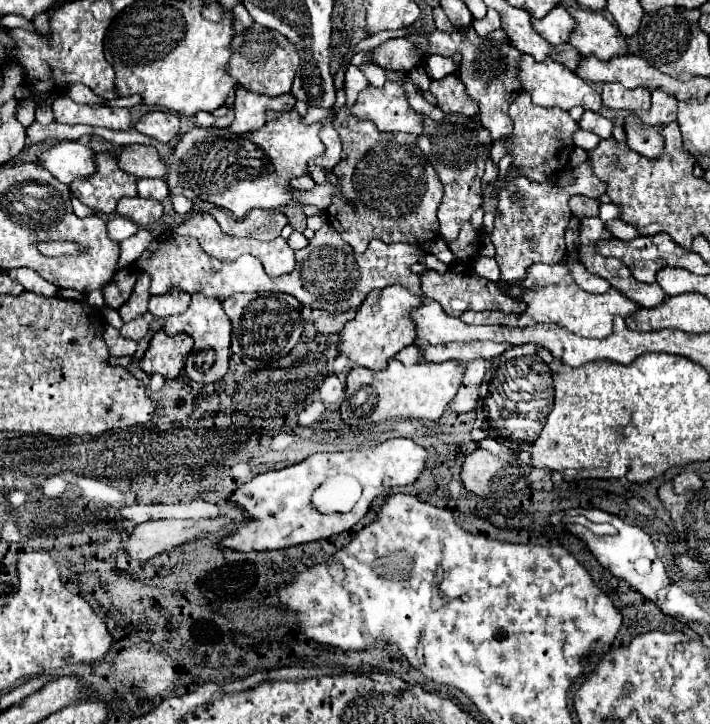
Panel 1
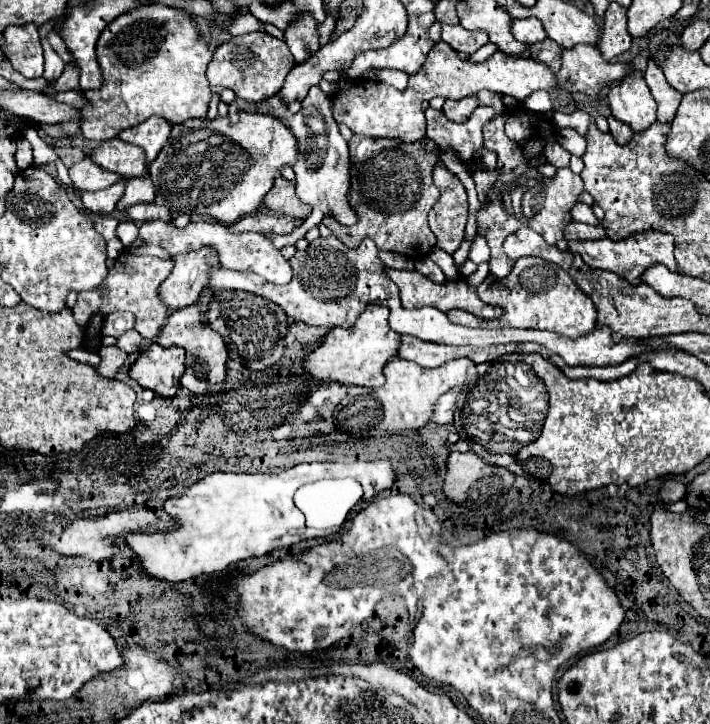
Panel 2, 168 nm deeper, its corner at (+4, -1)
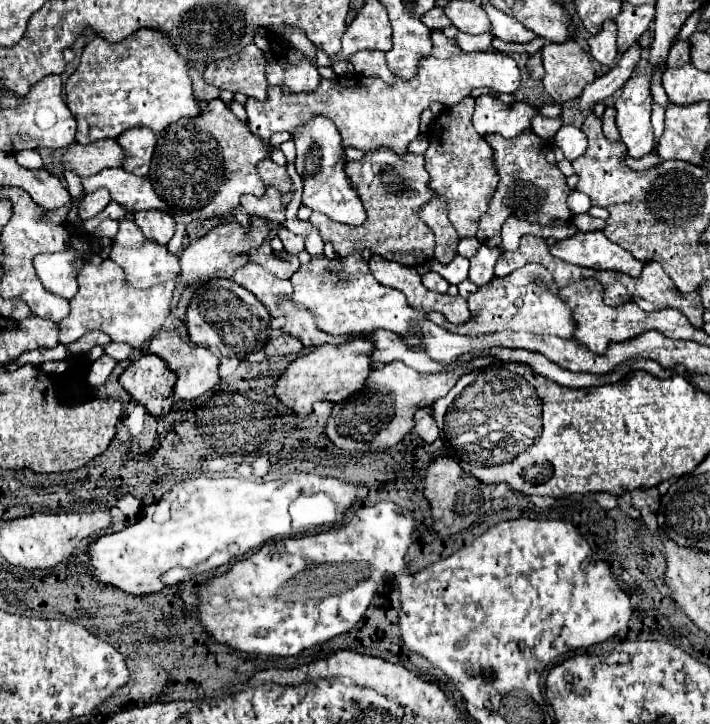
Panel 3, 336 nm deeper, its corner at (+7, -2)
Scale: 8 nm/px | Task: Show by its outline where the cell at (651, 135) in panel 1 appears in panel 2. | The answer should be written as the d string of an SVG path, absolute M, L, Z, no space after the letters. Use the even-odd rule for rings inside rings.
M612 115L608 117L608 127L610 127L610 135L614 137L614 141L616 141L618 145L626 145L626 143L630 141L630 137L634 135L634 133L630 131L630 127L626 127L622 121L614 119Z

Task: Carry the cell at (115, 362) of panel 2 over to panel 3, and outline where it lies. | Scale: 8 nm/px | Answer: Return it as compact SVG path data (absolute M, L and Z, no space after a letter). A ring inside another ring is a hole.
M103 354L99 360L95 360L95 362L91 364L91 368L89 368L89 374L87 374L89 386L93 386L93 388L103 386L105 380L107 380L107 376L113 372L115 364L117 364L117 362L111 360L111 358L105 356L105 354Z

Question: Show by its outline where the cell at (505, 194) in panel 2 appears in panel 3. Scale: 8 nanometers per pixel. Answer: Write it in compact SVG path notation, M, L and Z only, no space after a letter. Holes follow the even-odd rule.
M532 129L512 139L505 139L499 133L487 134L487 144L493 148L493 164L499 174L497 190L489 202L489 210L479 220L477 240L489 248L501 248L501 226L509 216L527 220L539 226L563 226L571 220L567 208L567 196L573 188L567 186L567 178L555 164L547 164L545 154L549 146Z

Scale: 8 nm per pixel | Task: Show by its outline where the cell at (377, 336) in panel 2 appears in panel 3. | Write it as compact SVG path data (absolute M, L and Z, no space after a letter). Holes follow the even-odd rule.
M347 340L343 344L323 344L315 348L311 354L303 358L295 358L281 378L275 384L277 398L287 404L299 416L307 416L311 412L313 402L329 400L341 402L347 396L363 390L367 386L367 376L373 370L371 360L371 340Z

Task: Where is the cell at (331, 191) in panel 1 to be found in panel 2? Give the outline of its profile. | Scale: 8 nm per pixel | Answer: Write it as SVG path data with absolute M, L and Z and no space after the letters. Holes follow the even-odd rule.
M276 177L274 187L268 191L268 195L264 197L264 207L276 215L286 215L290 219L304 219L310 215L310 207L302 205L296 191L294 191L294 183L284 179L284 177Z

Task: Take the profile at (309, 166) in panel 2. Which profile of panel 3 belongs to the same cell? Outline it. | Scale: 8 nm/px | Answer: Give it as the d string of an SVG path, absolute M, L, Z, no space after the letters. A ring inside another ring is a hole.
M311 116L311 120L305 120L305 124L299 124L293 136L297 156L295 156L295 170L303 178L303 200L301 204L329 216L335 222L349 224L349 226L361 226L365 222L365 208L355 194L355 188L351 186L351 180L345 174L345 154L341 136L327 120L325 116Z

